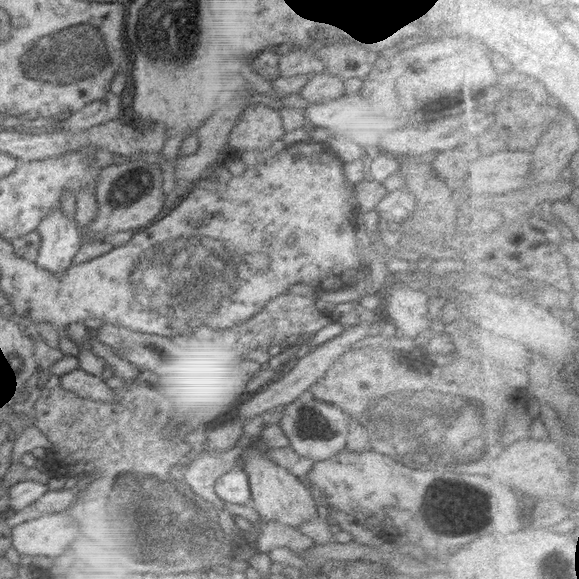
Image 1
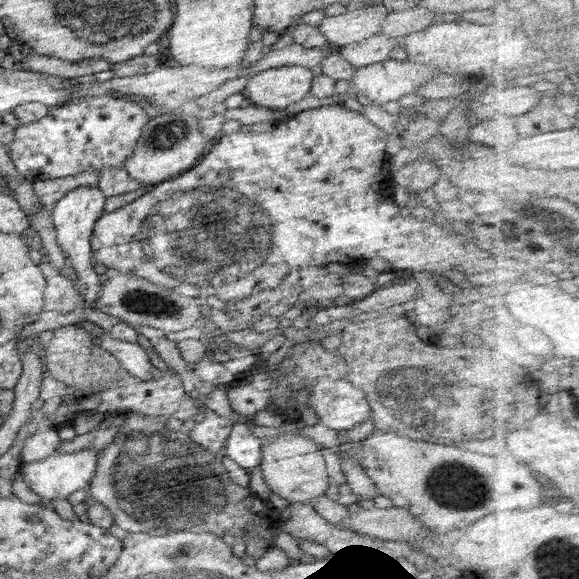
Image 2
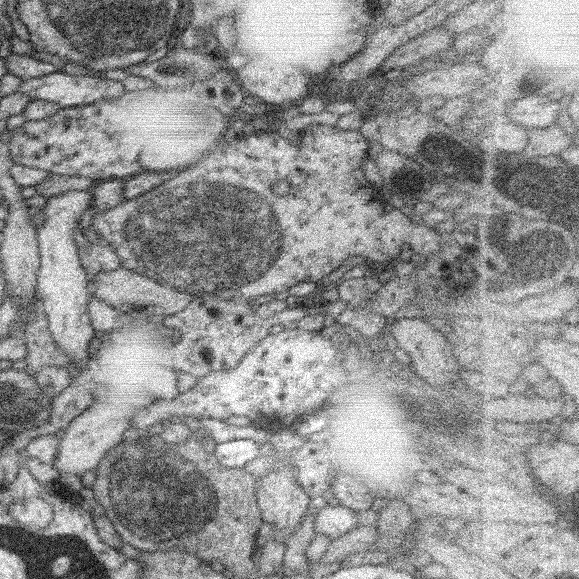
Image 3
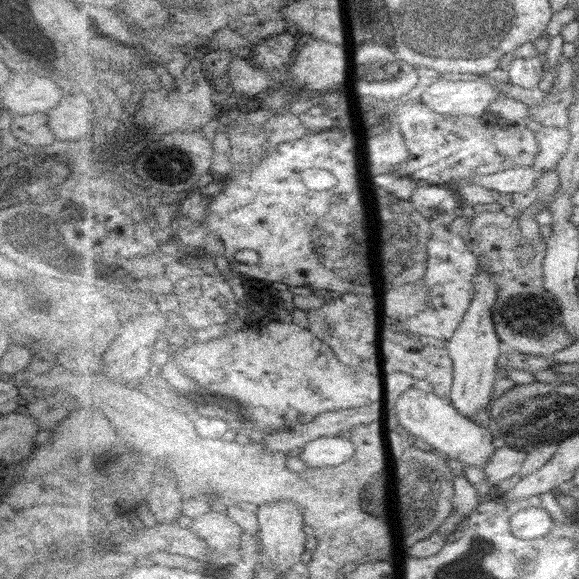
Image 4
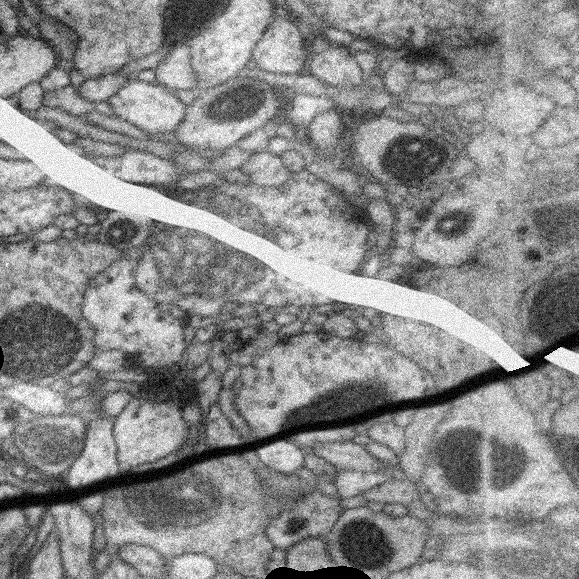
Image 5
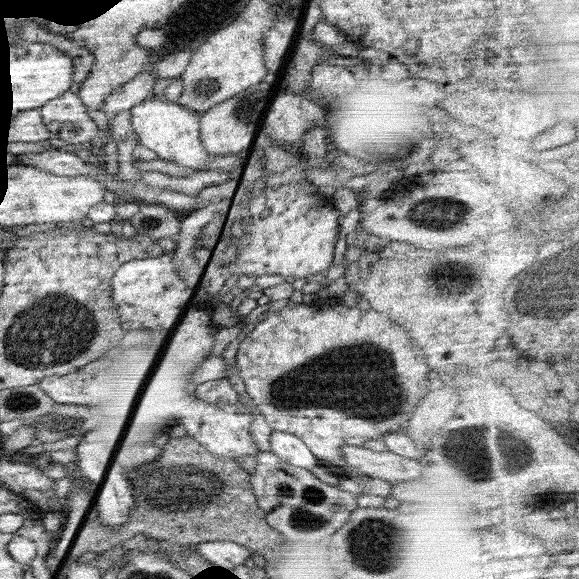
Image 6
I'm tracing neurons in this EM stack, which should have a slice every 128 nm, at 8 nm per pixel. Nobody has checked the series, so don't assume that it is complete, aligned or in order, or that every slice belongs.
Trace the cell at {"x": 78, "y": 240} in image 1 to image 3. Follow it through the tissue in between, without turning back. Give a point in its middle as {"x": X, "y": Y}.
{"x": 64, "y": 288}

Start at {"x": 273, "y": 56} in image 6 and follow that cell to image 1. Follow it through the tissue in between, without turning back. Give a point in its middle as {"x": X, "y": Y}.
{"x": 260, "y": 126}

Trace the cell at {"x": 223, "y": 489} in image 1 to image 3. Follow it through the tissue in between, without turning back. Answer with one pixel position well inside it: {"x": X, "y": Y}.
{"x": 237, "y": 454}

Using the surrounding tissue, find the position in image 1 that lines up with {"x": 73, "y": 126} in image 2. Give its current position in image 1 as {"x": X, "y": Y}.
{"x": 46, "y": 176}

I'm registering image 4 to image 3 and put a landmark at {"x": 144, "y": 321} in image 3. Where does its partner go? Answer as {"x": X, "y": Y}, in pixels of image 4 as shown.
{"x": 407, "y": 329}

